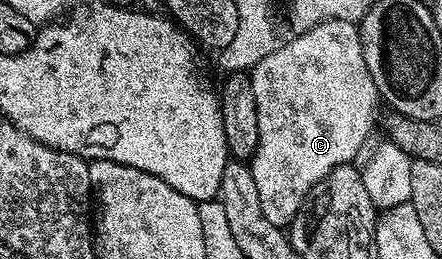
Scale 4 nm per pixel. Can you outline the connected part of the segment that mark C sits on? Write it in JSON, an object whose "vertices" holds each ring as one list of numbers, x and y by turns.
{"vertices":[[325,20,316,24,311,30,296,33,292,38,286,39,275,54,267,54,263,62,259,62,251,69,253,85,255,86,255,106,259,110,259,144,251,161,251,171,255,178,255,187,259,189,259,202,263,206,263,218,271,222,271,226,285,230,292,224,297,212,309,199,309,192,320,182,331,170,335,170,344,164,353,164,356,156,360,154,369,131,373,128,373,119,377,116,377,104,379,97,377,87,367,70,367,62,363,62,363,46,361,45,361,29,357,24,346,20]]}

